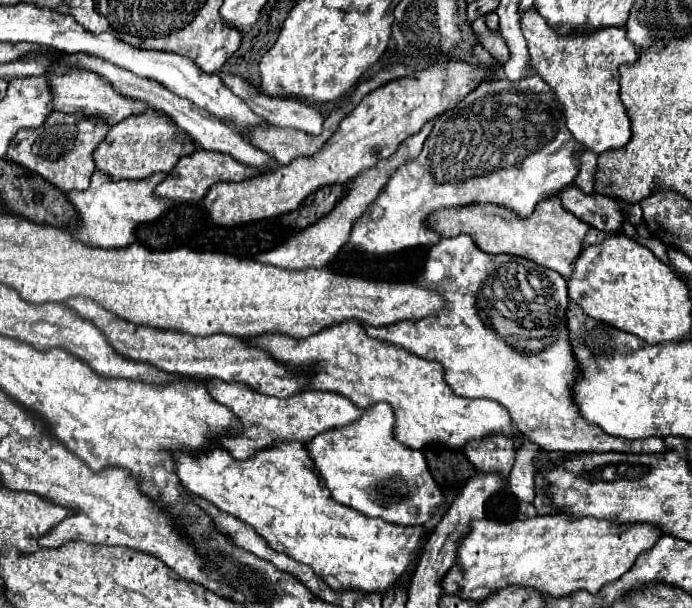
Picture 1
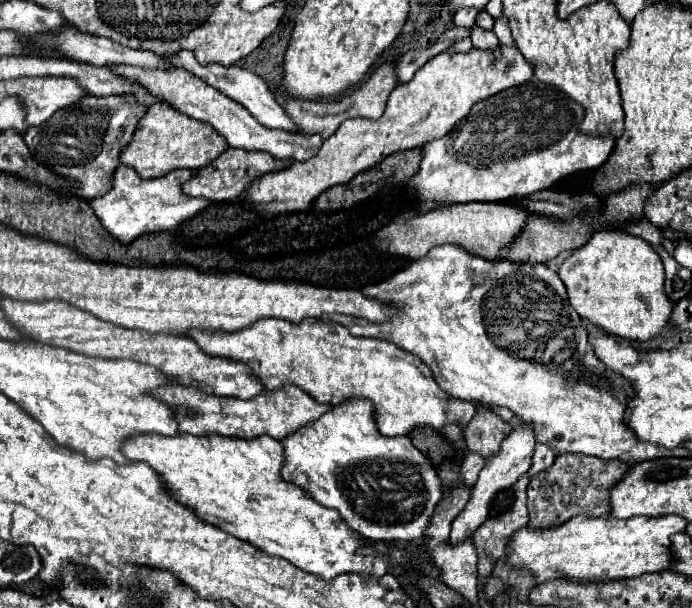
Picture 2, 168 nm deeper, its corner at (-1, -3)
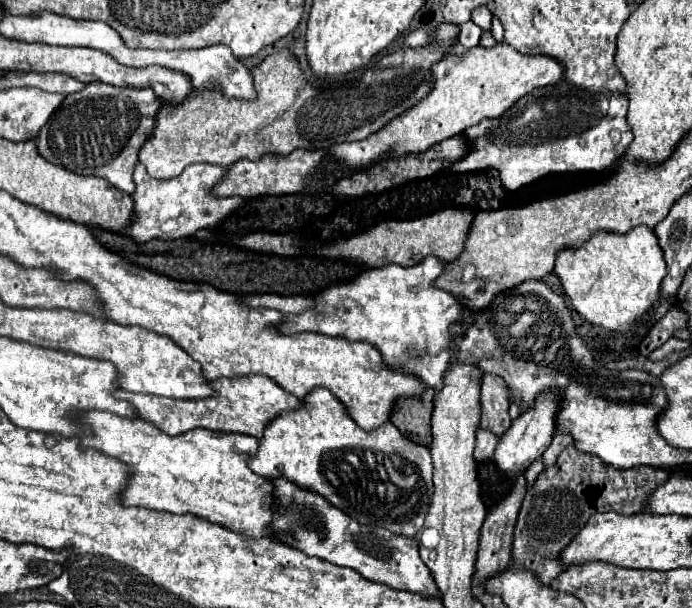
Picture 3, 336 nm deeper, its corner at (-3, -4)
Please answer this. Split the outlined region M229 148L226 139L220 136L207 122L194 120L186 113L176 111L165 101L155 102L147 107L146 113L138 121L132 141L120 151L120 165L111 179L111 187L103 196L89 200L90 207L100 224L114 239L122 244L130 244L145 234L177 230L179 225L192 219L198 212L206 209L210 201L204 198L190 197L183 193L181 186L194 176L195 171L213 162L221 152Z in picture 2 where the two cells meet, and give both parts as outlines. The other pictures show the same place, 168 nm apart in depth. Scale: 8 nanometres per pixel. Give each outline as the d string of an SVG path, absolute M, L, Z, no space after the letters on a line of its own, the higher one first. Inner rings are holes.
M161 101L147 107L146 113L138 121L132 141L120 151L119 160L121 164L131 166L140 178L153 179L176 169L196 171L213 162L228 148L226 139L207 122L194 120Z
M120 163L114 171L109 190L103 196L89 200L90 207L100 224L122 244L135 242L145 234L177 230L183 222L206 209L210 202L204 198L190 197L181 190L183 183L194 174L191 169L176 169L159 178L143 179L131 166Z

